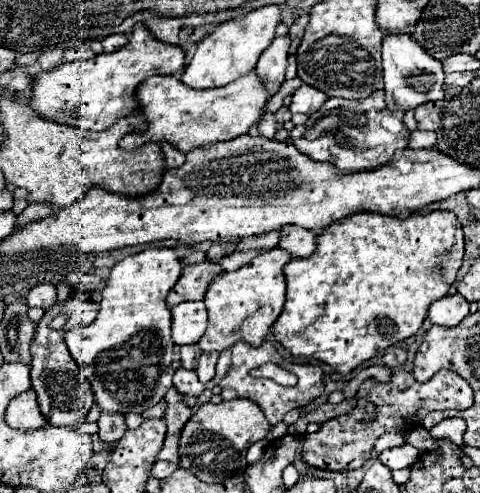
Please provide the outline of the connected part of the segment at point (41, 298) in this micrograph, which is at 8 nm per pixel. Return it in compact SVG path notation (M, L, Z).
M52 283L32 287L30 293L26 295L26 303L28 307L42 307L42 309L52 307L56 303L56 287Z

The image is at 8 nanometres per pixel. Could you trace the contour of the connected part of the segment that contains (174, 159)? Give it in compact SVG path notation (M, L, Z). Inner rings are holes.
M162 143L162 151L164 151L166 167L180 167L180 163L184 163L184 153L178 151L172 143Z

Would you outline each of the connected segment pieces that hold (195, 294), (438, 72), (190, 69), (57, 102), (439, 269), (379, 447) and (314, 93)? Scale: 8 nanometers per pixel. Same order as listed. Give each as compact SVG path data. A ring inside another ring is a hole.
M196 263L196 265L186 265L182 271L182 277L178 279L178 283L172 287L172 291L166 297L166 305L174 307L176 303L182 301L194 301L194 299L202 299L204 291L208 287L208 283L222 271L222 267L218 263Z
M384 31L382 39L382 73L384 73L384 91L386 103L392 111L414 109L426 101L438 101L444 97L444 71L442 63L432 59L410 35Z
M266 5L258 7L244 17L230 19L224 23L218 23L212 33L208 33L194 51L192 61L186 65L182 73L182 81L188 87L194 89L210 89L210 87L222 87L230 81L238 79L240 75L252 71L258 63L260 53L270 45L270 41L276 35L276 27L280 23L280 5Z
M144 23L134 25L130 41L114 51L102 53L86 61L62 63L54 71L36 75L32 89L32 107L46 119L66 125L78 125L88 131L104 131L118 119L132 115L140 109L136 101L138 85L152 75L174 75L186 65L186 53L170 43L160 43Z
M370 211L350 215L318 235L316 251L310 257L284 265L286 303L272 333L294 357L312 355L346 375L372 359L380 347L418 333L428 307L442 299L454 283L462 255L462 225L450 211L408 219Z
M388 431L388 433L384 433L378 441L376 441L376 445L374 445L374 451L376 453L382 453L384 449L388 449L388 447L396 447L396 445L400 445L400 443L406 443L406 433L400 433L400 431Z
M302 85L294 95L292 95L292 103L290 103L290 111L292 113L316 113L322 103L326 103L326 95L324 91L316 89L316 87L310 87L310 85Z

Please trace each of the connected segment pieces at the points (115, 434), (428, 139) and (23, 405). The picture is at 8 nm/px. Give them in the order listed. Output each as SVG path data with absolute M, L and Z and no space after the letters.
M102 413L98 419L98 437L102 441L106 441L108 445L114 445L126 431L126 423L124 423L124 415L116 415L116 413Z
M420 129L410 133L410 141L408 141L410 149L432 149L434 145L436 145L436 133L420 131Z
M28 389L28 391L16 395L16 399L12 399L12 403L8 403L6 423L14 429L24 429L24 431L46 425L46 419L42 417L42 413L38 409L34 389Z

